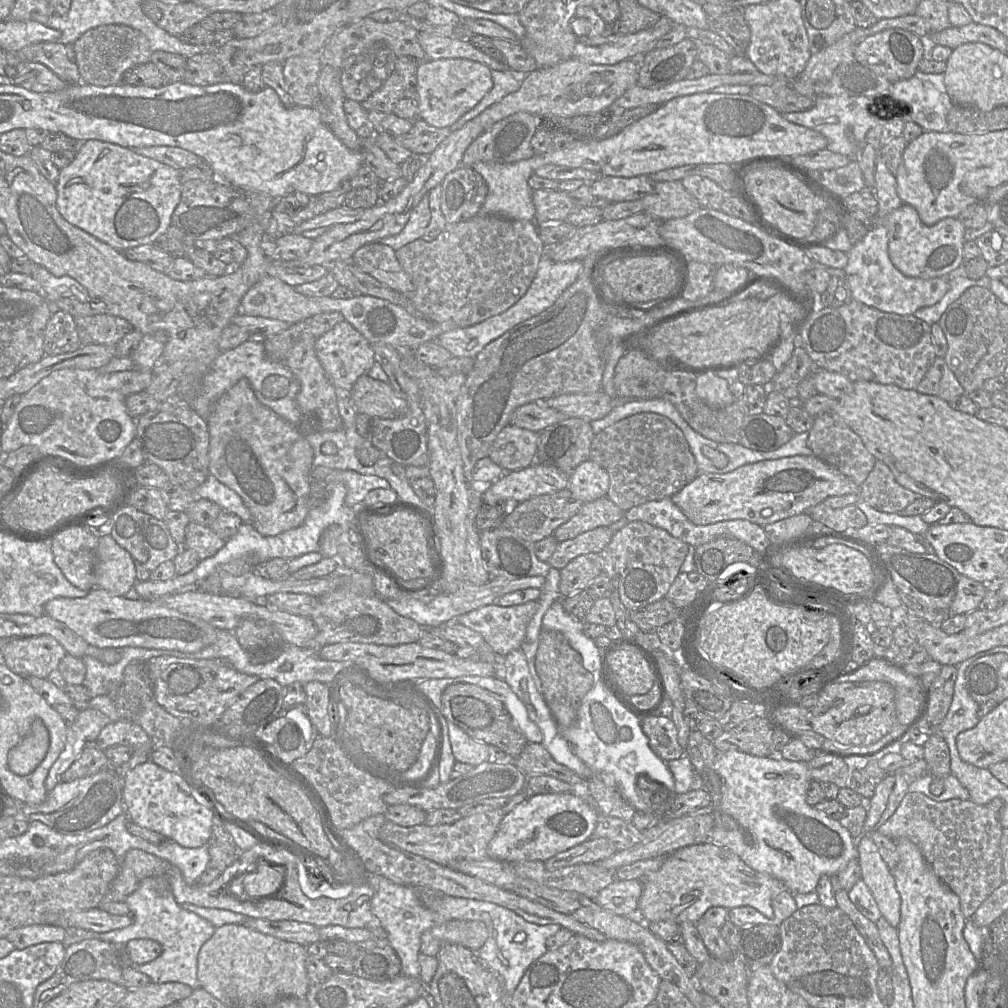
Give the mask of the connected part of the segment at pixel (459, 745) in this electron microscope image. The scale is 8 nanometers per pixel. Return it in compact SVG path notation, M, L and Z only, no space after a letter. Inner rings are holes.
M447 721L453 755L458 762L477 766L488 761L488 745L472 739L461 728Z

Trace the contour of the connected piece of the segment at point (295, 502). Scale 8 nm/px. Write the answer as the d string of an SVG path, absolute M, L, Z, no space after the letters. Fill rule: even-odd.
M246 378L240 379L216 402L206 422L209 472L242 498L250 510L253 527L263 536L276 536L302 525L310 508L313 449L296 426L259 402Z

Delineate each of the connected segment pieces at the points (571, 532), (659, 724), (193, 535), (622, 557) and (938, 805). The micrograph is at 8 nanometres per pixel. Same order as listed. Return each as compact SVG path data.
M606 495L583 503L574 516L554 531L553 536L558 542L572 539L588 530L609 526L622 516L624 511Z
M662 715L641 718L643 732L649 739L650 748L665 762L685 755L678 742L678 732L673 720Z
M190 521L186 526L183 547L193 550L199 560L213 556L226 540L219 537L209 526Z
M643 521L628 522L614 533L611 541L600 552L602 572L612 581L612 591L617 589L622 604L636 609L664 598L680 573L689 545L662 528Z
M908 792L893 815L877 831L890 839L907 838L921 851L924 859L935 874L959 897L960 909L965 919L970 919L978 907L1003 883L1003 863L1000 838L1003 827L1000 810L1003 801L994 798L987 804L978 805L973 801L950 799L937 802L922 793Z

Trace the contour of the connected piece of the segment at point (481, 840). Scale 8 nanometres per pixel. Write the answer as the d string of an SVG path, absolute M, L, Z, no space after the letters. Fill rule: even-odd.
M495 809L462 817L453 824L436 826L427 826L423 823L411 827L402 827L387 820L380 829L379 839L389 846L442 865L448 865L452 861L483 860L489 858L487 848L490 841L494 838L502 819L502 809Z

